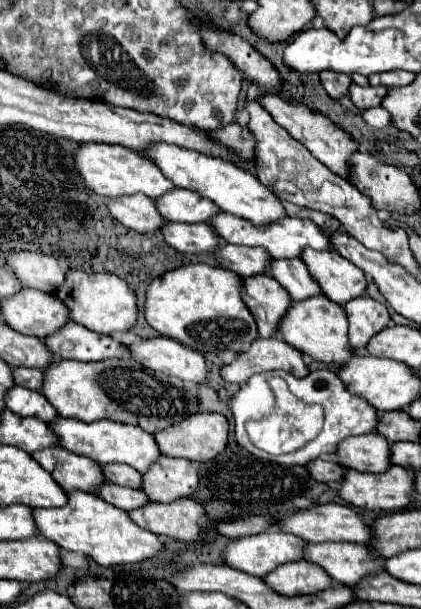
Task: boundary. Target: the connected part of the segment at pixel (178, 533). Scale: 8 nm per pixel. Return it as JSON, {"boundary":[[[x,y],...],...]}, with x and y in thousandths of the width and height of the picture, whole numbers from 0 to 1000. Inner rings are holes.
{"boundary":[[[430,818],[430,824],[378,828],[359,824],[335,837],[306,841],[316,857],[335,867],[382,880],[401,880],[430,890],[473,890],[487,864],[477,854],[492,851],[487,834],[458,818]]]}

